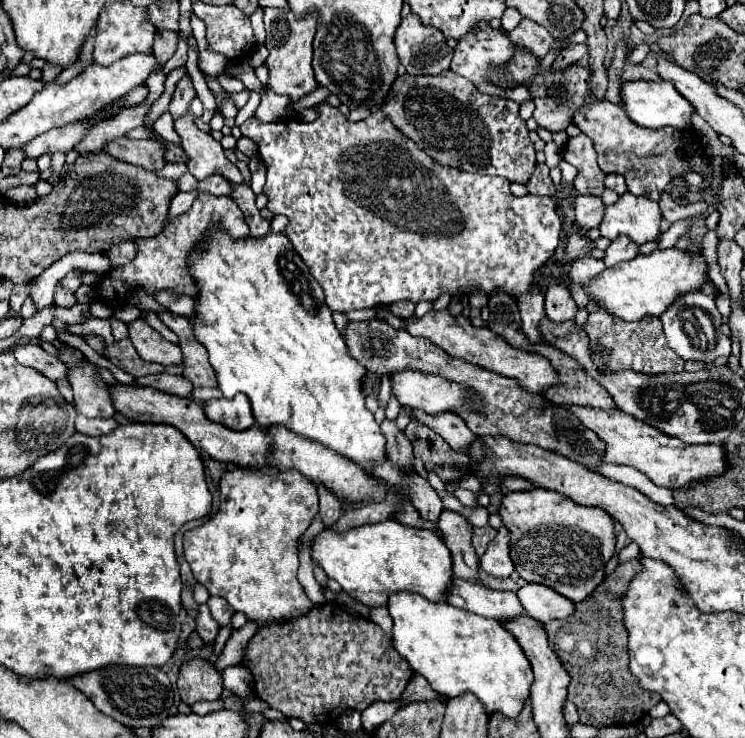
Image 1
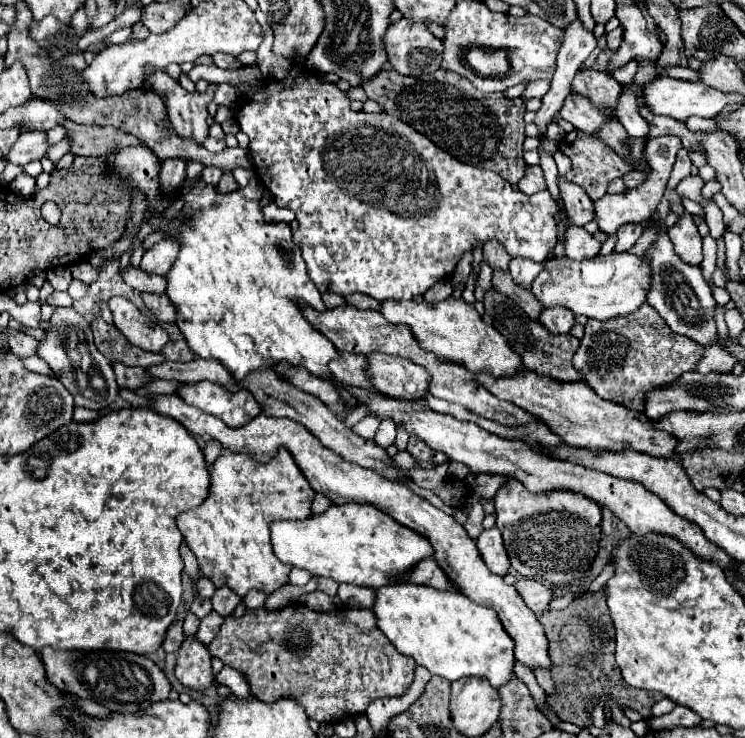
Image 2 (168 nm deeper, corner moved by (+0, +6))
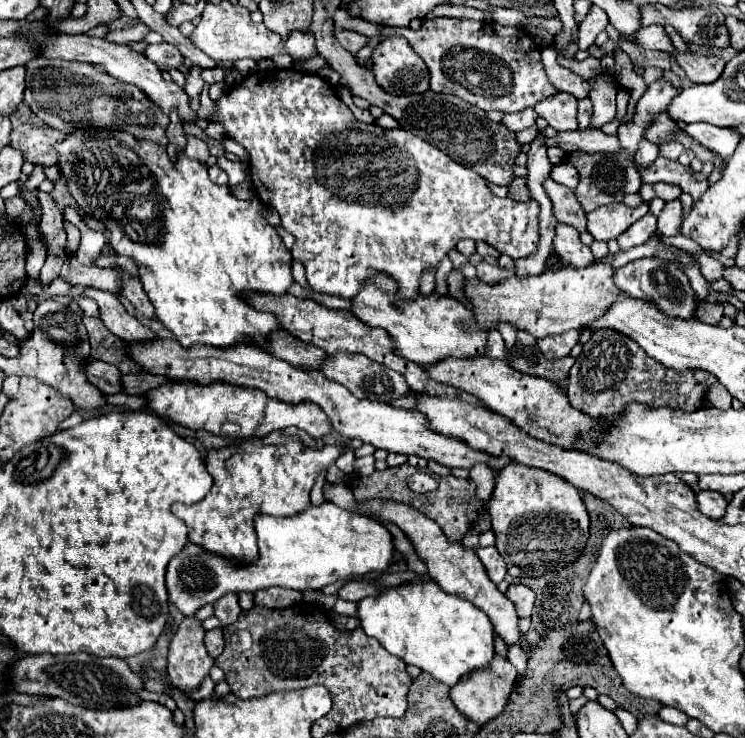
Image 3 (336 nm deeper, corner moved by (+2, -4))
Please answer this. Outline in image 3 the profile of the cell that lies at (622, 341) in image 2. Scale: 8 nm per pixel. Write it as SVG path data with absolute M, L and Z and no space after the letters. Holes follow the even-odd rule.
M596 329L588 343L584 343L582 353L576 357L574 367L570 369L568 377L568 397L570 403L584 413L592 417L608 417L618 419L622 417L628 403L642 403L646 407L672 407L680 411L696 411L704 405L704 397L708 387L716 381L714 375L708 375L708 371L674 371L670 367L664 367L656 359L648 357L646 351L628 335L614 331L614 329Z

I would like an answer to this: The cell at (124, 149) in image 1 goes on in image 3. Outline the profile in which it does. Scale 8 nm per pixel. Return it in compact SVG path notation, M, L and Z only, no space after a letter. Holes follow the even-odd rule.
M22 103L10 117L12 121L12 145L18 147L26 161L36 165L58 165L60 153L56 151L56 145L64 141L62 131L56 131L48 127L40 117L32 115L26 103Z

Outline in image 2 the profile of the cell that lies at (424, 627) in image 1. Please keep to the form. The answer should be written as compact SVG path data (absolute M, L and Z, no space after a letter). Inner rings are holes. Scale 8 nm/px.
M390 583L376 589L372 607L378 629L396 645L400 653L414 657L432 675L448 681L460 677L486 677L492 687L504 685L512 677L514 643L506 635L494 609L470 601L454 589L430 589L426 585Z

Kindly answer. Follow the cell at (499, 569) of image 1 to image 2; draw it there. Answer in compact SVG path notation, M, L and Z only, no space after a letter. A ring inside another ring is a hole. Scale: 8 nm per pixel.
M496 527L488 529L488 531L482 531L480 537L476 539L476 545L480 549L480 555L486 563L486 567L496 573L496 575L506 575L508 569L510 569L510 561L508 561L508 555L506 555L506 549L502 545L502 535Z

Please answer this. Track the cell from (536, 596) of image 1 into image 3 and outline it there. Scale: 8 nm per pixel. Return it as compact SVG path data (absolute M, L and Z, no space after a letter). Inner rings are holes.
M512 583L506 591L506 597L516 605L516 611L520 617L526 617L526 619L532 617L536 597L528 587L524 587L522 583Z

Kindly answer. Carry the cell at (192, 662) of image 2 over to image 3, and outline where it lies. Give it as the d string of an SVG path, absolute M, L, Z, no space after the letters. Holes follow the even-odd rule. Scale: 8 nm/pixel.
M184 617L168 653L168 677L180 691L196 691L208 677L214 659L204 647L204 629L196 617Z

